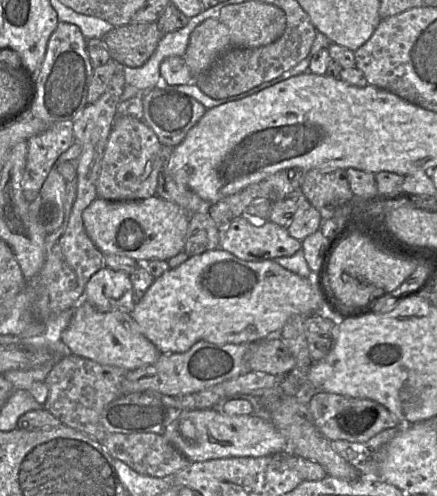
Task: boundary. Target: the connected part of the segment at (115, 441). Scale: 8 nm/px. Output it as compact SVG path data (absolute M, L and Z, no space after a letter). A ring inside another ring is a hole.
M112 433L108 434L101 445L115 459L128 465L139 474L156 478L173 477L187 467L190 461L163 434L155 433Z

